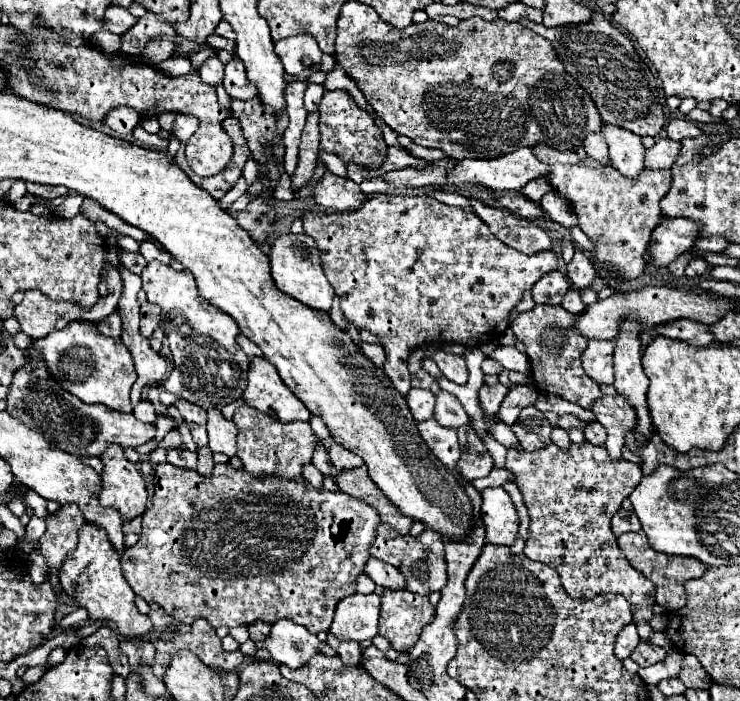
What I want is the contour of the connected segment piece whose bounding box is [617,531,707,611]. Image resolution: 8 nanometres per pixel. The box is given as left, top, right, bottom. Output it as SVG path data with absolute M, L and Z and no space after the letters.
M637 531L637 533L623 533L619 539L619 549L623 551L623 555L629 559L629 563L641 571L647 579L651 579L657 587L657 603L661 607L665 607L667 611L675 611L675 609L681 609L685 603L687 603L687 597L685 597L685 587L683 583L687 579L697 579L705 573L707 565L703 565L699 559L695 557L681 557L681 555L667 555L667 553L659 553L655 549L649 547L647 543L647 537L643 531Z

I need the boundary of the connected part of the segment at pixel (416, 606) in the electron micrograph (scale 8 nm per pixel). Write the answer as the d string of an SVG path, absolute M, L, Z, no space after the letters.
M385 589L381 595L379 635L387 637L397 651L409 651L421 629L435 615L435 607L427 597L407 589Z

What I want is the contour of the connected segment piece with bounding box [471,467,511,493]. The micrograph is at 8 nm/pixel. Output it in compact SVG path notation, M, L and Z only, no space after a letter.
M503 467L503 469L491 469L491 473L487 477L475 479L475 481L471 481L471 485L481 493L487 487L501 487L505 481L511 481L511 473Z

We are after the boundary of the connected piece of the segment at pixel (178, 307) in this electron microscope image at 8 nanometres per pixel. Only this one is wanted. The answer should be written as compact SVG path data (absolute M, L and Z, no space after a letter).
M151 261L143 269L141 279L147 301L161 307L159 327L167 335L175 365L175 371L171 371L169 379L163 383L163 391L203 409L221 409L239 399L247 387L249 357L235 341L239 333L237 323L227 313L213 307L207 299L199 297L195 277L187 271L175 271L171 265Z

